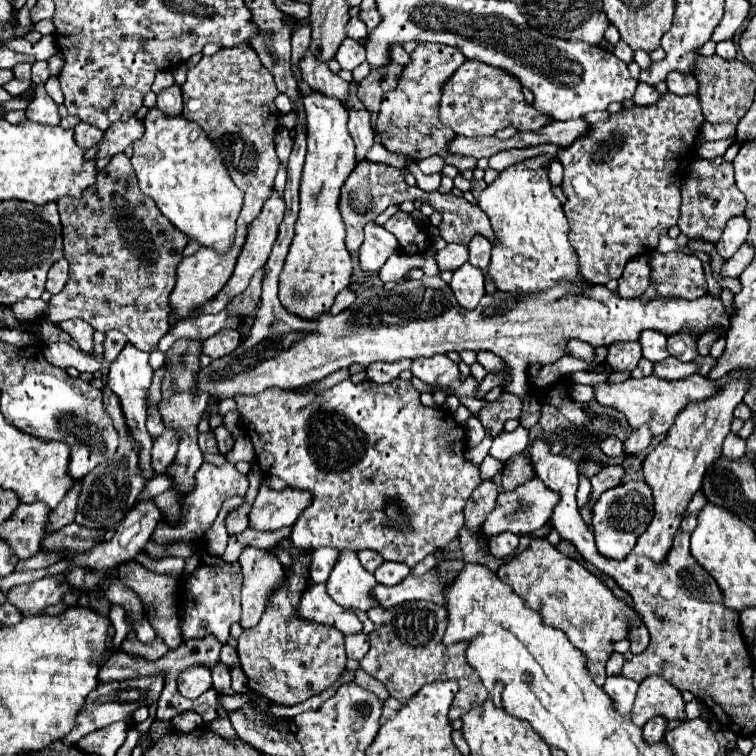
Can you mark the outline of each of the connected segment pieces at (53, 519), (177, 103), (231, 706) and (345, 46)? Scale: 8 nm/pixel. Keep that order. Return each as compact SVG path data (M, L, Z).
M74 481L74 487L68 491L68 495L60 501L60 505L50 513L50 525L46 529L46 533L50 531L58 531L62 529L64 525L72 523L74 521L74 515L76 515L76 507L78 507L78 493L82 493L82 481Z
M172 85L168 89L164 89L162 93L158 93L158 103L156 107L170 115L170 117L176 117L176 115L182 115L182 93L180 93L180 87L178 85Z
M218 695L218 699L220 699L220 705L222 705L226 711L240 709L246 701L250 701L248 695L236 695L236 697L230 697L230 695Z
M344 39L338 53L336 53L336 61L346 71L354 71L358 65L362 65L366 61L364 57L366 57L364 47L358 41L352 41L352 39Z

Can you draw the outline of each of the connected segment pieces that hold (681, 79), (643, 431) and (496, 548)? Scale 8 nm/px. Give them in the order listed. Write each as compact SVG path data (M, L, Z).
M670 73L666 79L668 91L674 95L696 95L698 93L698 81L692 75L682 75L682 73Z
M644 425L644 427L636 429L632 435L626 437L626 441L624 441L624 449L626 449L628 455L634 455L634 453L646 449L646 447L650 445L650 441L652 441L652 433L650 433L648 427Z
M502 533L498 537L490 537L490 553L498 559L512 555L518 549L518 537L514 533Z

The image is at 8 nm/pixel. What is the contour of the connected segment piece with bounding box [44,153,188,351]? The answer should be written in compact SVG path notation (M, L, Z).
M124 153L110 159L96 175L96 183L90 185L82 197L62 197L62 201L58 201L58 211L64 229L64 259L70 263L70 275L66 287L58 295L52 295L50 309L44 317L54 323L80 317L98 331L120 329L138 349L154 351L162 335L170 329L168 295L174 289L176 267L182 261L188 237L174 229L174 225L156 209L154 201L138 189L136 173Z

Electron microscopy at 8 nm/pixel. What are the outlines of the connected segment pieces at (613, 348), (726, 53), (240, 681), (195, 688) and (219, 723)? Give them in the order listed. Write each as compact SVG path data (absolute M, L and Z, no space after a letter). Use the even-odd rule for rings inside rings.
M620 341L608 347L608 365L612 367L612 371L632 371L638 361L642 359L642 351L640 351L640 343L638 341Z
M720 41L716 47L716 55L720 55L726 61L732 61L736 57L736 49L734 49L734 41Z
M240 665L230 667L230 675L232 675L232 689L238 691L238 693L246 693L248 691L248 687L246 687L246 675L242 673Z
M198 665L190 667L182 671L178 677L178 693L186 699L196 699L210 687L212 687L212 677L210 677L210 669L206 667L198 667Z
M218 717L214 723L210 723L208 725L214 733L218 733L220 737L224 737L224 739L228 739L228 741L236 741L238 739L238 735L236 735L236 731L234 731L234 727L230 725L230 719L228 717Z

